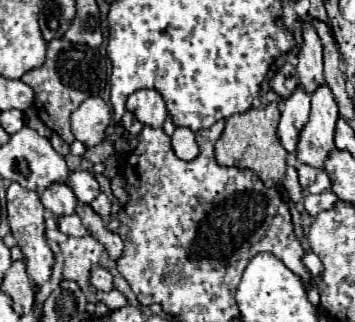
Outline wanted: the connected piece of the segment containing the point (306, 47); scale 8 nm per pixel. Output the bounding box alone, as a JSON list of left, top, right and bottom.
[296,22,324,94]

